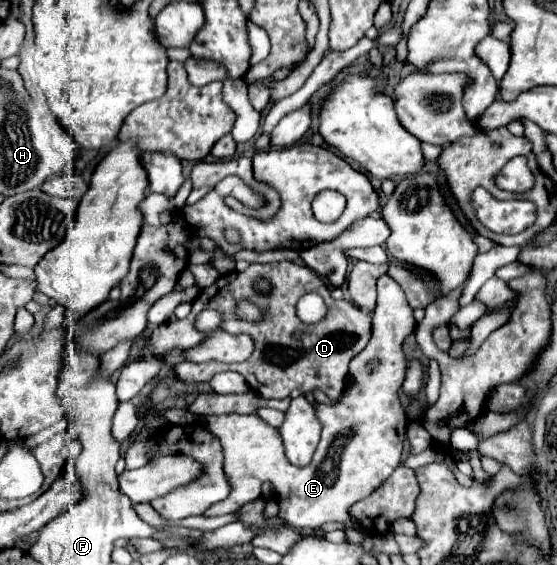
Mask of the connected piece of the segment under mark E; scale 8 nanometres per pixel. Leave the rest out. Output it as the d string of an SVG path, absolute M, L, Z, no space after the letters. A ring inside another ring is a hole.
M381 275L377 281L377 307L373 311L373 335L357 357L351 359L349 373L357 385L347 389L339 405L319 405L317 417L323 423L319 447L307 467L295 467L285 459L281 435L277 429L269 429L269 423L259 415L219 415L205 417L203 425L219 437L225 455L225 477L231 493L227 499L211 505L205 517L227 515L239 509L239 491L243 497L253 499L253 481L271 481L275 497L281 503L279 517L295 529L317 529L325 523L343 523L347 541L357 545L365 541L367 531L357 523L349 509L353 503L369 495L381 485L393 469L401 463L401 451L405 441L407 417L397 397L397 391L405 379L405 355L403 341L413 333L413 309L405 299L399 283L391 275ZM371 361L377 361L373 373L367 369Z

